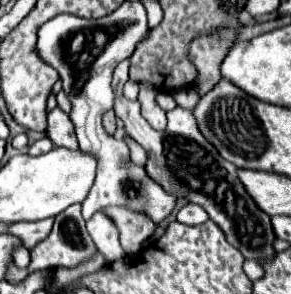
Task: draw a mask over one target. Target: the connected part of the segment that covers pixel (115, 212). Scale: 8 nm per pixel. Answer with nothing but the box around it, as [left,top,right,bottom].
[104,206,158,254]

